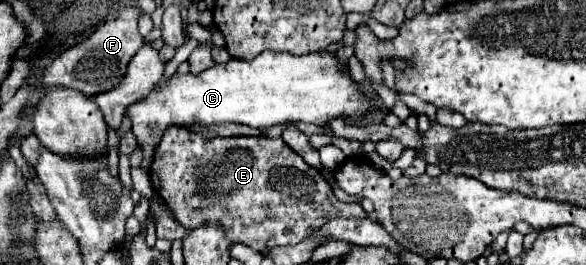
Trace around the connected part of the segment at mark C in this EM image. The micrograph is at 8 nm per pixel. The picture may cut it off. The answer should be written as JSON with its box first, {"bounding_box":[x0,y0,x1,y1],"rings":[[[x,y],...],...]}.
{"bounding_box":[128,50,370,170],"rings":[[[264,50],[252,62],[230,60],[216,64],[198,76],[174,74],[164,82],[160,90],[152,92],[146,100],[140,100],[128,108],[132,120],[132,132],[144,150],[142,168],[148,170],[152,154],[168,126],[190,124],[220,124],[238,122],[252,128],[268,128],[288,122],[310,122],[316,126],[328,126],[336,118],[350,118],[358,122],[370,110],[368,96],[352,80],[348,66],[340,62],[336,52],[318,50],[294,56],[290,52]]]}

